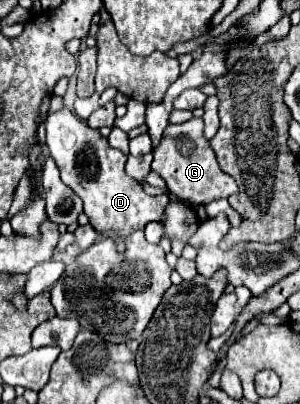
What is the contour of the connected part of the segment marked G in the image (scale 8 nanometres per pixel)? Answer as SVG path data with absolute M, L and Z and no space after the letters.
M191 119L181 125L169 125L165 129L165 137L153 149L151 169L163 177L169 191L191 205L207 205L215 199L227 199L237 193L237 183L233 177L223 173L215 161L215 151L211 149L209 139L203 135L203 121Z

